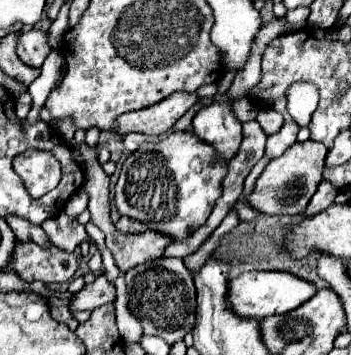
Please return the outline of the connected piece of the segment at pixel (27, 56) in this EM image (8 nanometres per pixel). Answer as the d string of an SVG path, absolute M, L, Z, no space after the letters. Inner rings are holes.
M31 29L19 37L17 55L25 65L39 69L49 53L51 53L51 45L49 45L45 31Z

